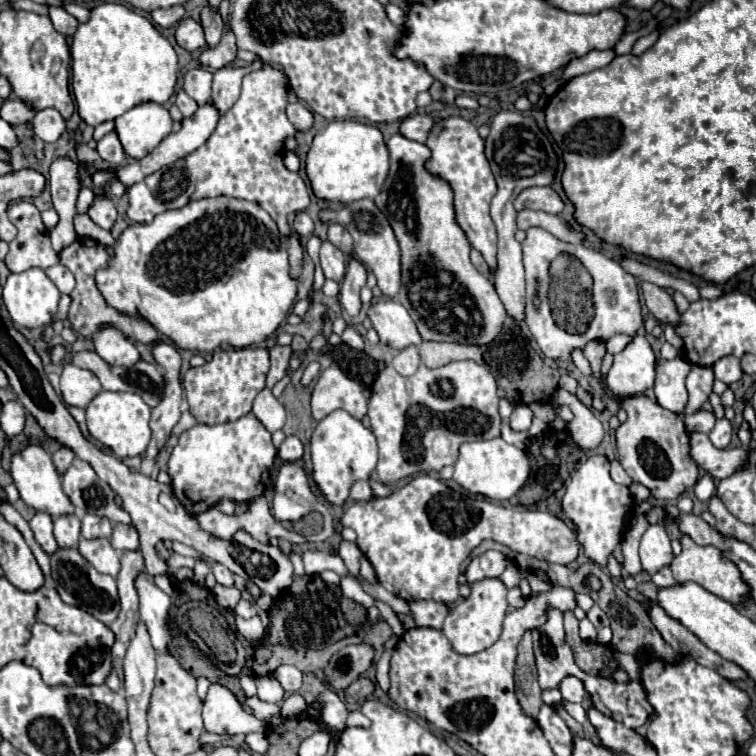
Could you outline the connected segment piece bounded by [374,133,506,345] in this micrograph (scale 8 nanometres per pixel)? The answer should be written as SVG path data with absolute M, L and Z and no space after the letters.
M394 135L388 141L390 171L382 185L382 193L374 199L376 207L388 217L394 235L402 249L402 289L398 301L410 311L424 341L446 341L460 345L488 345L492 343L506 319L506 309L488 277L478 273L470 263L470 243L464 231L456 223L454 197L450 185L428 173L424 163L430 159L430 149L418 141L410 141L402 135Z

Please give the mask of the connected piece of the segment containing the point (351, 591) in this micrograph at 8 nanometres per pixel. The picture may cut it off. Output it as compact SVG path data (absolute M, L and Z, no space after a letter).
M342 577L340 589L342 589L342 597L346 597L346 599L352 599L352 601L360 603L360 605L364 605L366 609L368 609L368 607L372 607L372 605L376 603L376 599L374 599L374 597L370 597L368 593L364 593L364 591L362 591L362 587L360 587L356 581L352 581L350 577Z

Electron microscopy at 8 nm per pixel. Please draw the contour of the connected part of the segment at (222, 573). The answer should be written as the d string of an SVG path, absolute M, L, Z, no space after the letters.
M214 563L214 567L212 567L212 573L214 573L214 577L216 577L216 581L220 583L220 585L224 585L224 587L232 587L234 585L234 579L232 579L232 573L224 567L224 565L220 565L220 563Z

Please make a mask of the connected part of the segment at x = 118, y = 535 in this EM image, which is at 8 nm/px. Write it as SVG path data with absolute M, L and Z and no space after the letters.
M116 523L114 525L114 533L110 537L110 543L116 551L136 551L140 549L140 541L138 541L138 533L134 527L128 527L124 523Z

